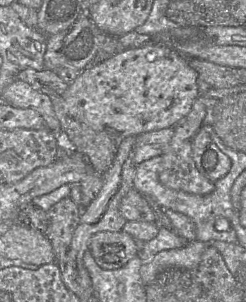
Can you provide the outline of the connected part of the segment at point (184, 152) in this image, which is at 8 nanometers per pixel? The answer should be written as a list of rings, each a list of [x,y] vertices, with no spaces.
[[[198,97],[194,101],[190,112],[173,126],[174,134],[172,139],[165,152],[161,155],[162,164],[159,180],[164,186],[196,195],[206,195],[214,190],[214,183],[203,176],[197,169],[192,152],[194,137],[203,125],[205,116],[205,104],[202,97]]]

